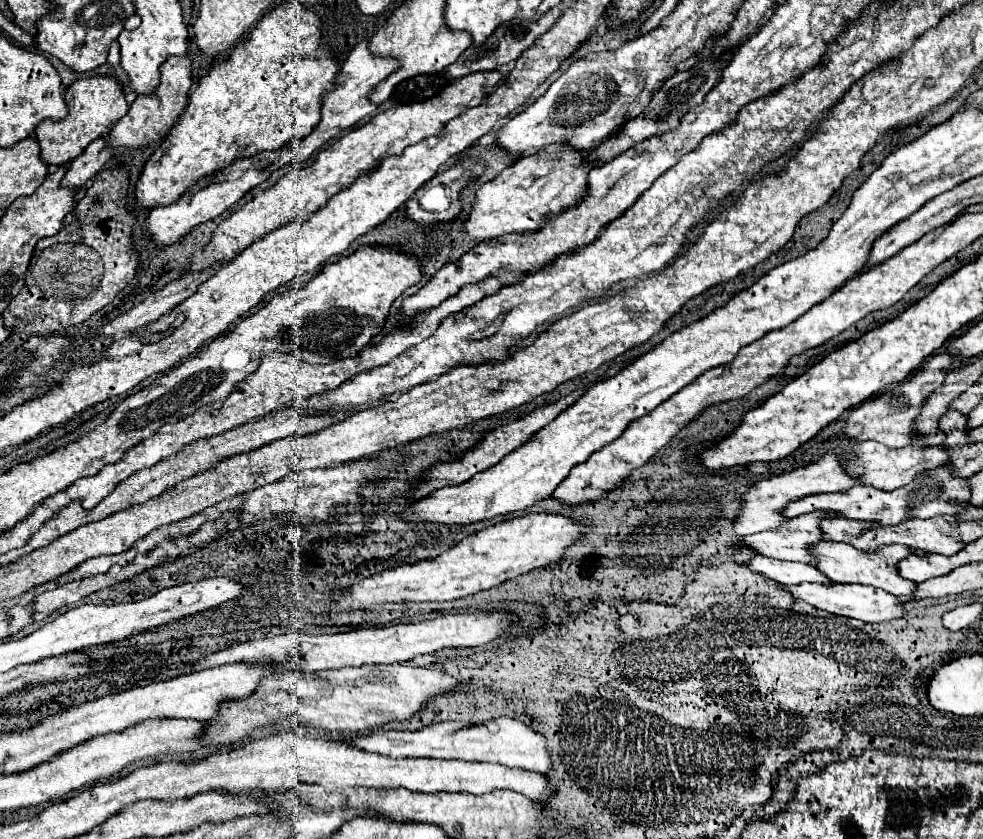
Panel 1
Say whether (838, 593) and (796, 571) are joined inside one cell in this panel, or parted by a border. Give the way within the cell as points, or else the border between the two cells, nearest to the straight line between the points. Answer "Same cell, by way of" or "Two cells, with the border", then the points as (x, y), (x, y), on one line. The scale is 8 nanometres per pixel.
Two cells, with the border (784, 586), (794, 586), (805, 582), (824, 585), (833, 585), (836, 583)

